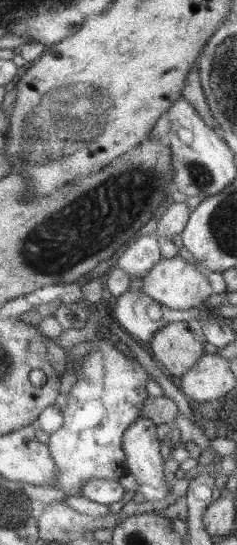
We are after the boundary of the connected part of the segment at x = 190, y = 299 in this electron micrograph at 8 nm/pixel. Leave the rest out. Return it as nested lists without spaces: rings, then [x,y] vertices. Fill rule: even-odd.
[[[178,255],[170,259],[161,259],[154,268],[141,279],[142,292],[152,297],[161,306],[172,310],[186,310],[198,307],[212,294],[212,289],[206,279],[206,272],[199,265],[191,265]]]

